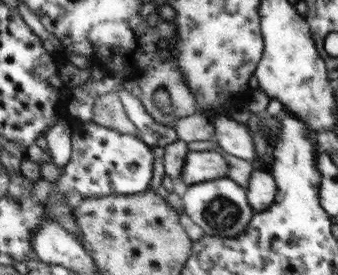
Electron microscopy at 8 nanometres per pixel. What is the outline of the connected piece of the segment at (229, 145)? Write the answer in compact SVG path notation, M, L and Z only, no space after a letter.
M215 115L212 122L214 126L213 138L223 152L248 161L249 163L257 156L251 135L245 125L235 123L226 115Z

